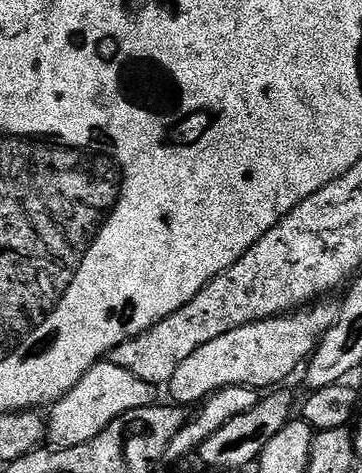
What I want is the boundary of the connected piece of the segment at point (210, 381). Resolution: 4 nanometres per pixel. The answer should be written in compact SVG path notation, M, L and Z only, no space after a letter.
M322 297L288 315L231 329L231 333L223 333L223 337L199 345L199 349L195 349L195 353L191 353L175 373L171 373L167 384L173 398L170 400L177 405L197 405L224 387L273 389L284 384L281 382L308 360L327 329L335 325L340 308L336 298Z

